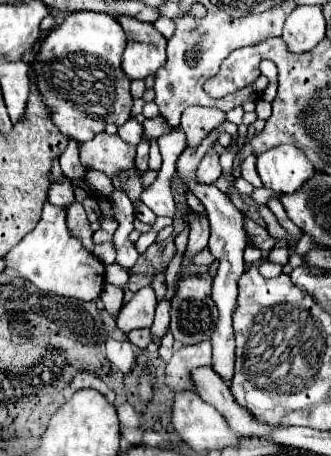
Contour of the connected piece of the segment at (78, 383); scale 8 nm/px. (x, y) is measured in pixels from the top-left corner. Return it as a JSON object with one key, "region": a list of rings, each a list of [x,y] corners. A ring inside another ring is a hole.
{"region":[[[79,372],[79,374],[71,380],[71,390],[83,390],[83,388],[93,388],[93,390],[101,392],[109,402],[115,400],[113,390],[111,390],[103,380],[99,380],[97,376],[93,376],[93,374],[89,374],[89,372]]]}

